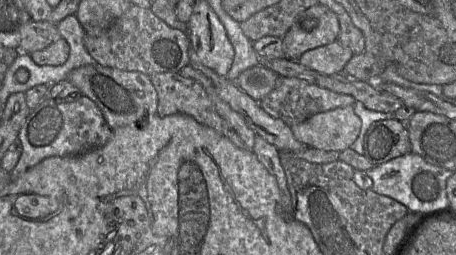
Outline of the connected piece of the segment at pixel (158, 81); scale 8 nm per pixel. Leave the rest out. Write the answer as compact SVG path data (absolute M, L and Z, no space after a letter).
M157 73L150 80L157 92L158 116L186 114L223 133L222 119L200 83L179 73Z

